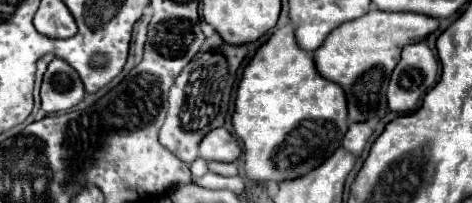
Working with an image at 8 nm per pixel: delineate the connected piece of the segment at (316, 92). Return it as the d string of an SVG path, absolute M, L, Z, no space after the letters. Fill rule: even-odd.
M289 23L277 29L245 67L231 121L235 135L243 141L247 177L251 181L283 181L301 177L313 167L319 167L341 145L347 131L347 99L337 83L317 73L313 55L297 45L295 27Z

